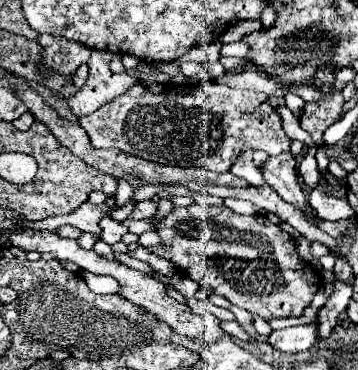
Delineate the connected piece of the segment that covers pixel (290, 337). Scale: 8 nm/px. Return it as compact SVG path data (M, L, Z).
M316 323L308 325L296 325L296 327L286 327L280 331L272 331L268 335L268 343L282 351L282 353L300 353L308 351L316 343Z

